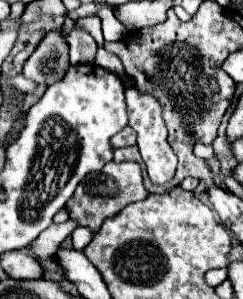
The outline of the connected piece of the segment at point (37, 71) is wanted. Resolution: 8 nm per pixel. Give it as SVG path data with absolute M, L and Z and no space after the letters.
M50 30L44 34L44 38L38 42L32 56L24 62L22 76L34 80L36 84L54 84L66 76L66 70L70 68L68 58L70 46L66 42L66 34L62 30Z

